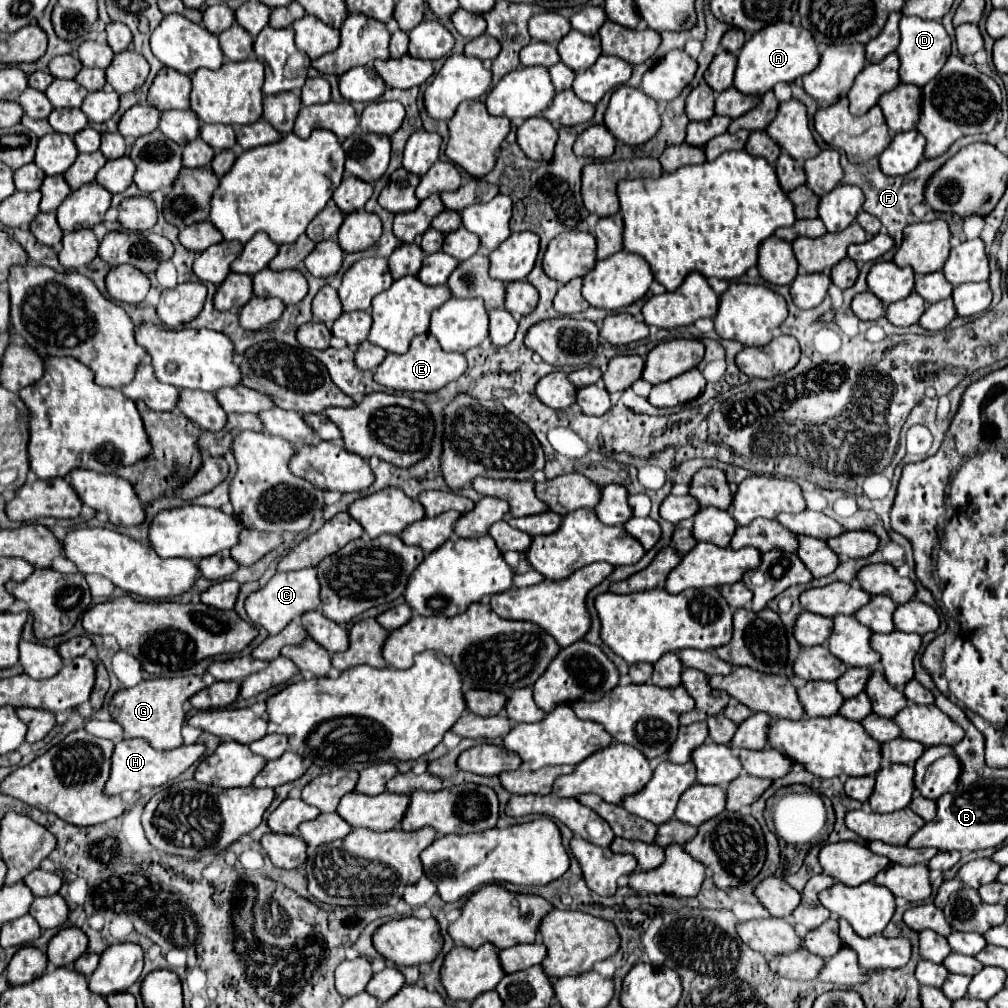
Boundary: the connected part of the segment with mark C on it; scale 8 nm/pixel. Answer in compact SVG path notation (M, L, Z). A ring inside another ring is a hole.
M304 568L296 572L276 572L264 588L248 596L246 612L252 622L264 626L270 634L278 634L292 620L298 620L304 612L316 610L318 604L320 604L320 582L316 576L316 568Z

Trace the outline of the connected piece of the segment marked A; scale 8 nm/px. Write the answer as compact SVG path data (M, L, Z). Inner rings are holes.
M776 22L770 28L756 32L738 54L738 66L734 74L734 88L748 96L762 96L778 82L794 82L796 78L812 72L820 62L818 46L808 30L802 26Z

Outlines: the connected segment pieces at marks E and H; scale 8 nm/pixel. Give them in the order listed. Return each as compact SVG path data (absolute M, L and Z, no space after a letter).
M426 332L412 340L410 350L406 354L388 354L384 362L376 368L374 380L390 390L398 392L436 392L450 384L452 380L460 378L466 372L466 358L458 352L444 352L438 340Z
M134 738L134 740L124 740L116 744L114 754L112 754L112 774L110 780L104 788L106 794L122 794L122 792L138 792L140 788L156 788L172 782L178 778L184 770L188 770L194 762L198 762L206 754L206 746L202 742L192 744L192 746L180 746L168 752L158 752L154 750L146 740Z

